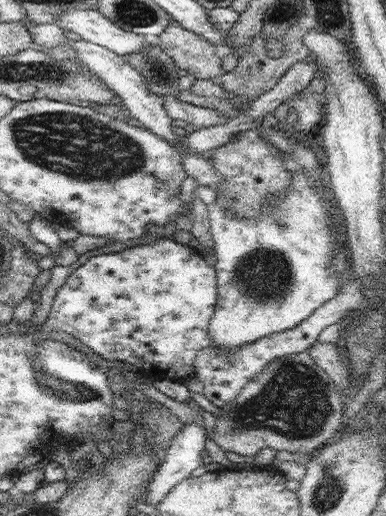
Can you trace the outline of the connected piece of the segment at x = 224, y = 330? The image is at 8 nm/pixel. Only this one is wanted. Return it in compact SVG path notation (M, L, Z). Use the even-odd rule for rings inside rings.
M189 151L183 153L181 160L186 176L193 176L198 186L209 187L217 193L215 203L208 209L211 236L215 243L213 249L215 255L211 255L211 259L216 270L218 288L218 305L209 324L211 345L221 351L235 351L241 345L259 341L263 336L269 336L273 332L290 330L303 322L323 303L337 296L343 280L337 275L331 275L333 274L331 262L335 254L333 246L341 228L336 225L336 219L329 216L332 210L316 190L316 182L299 165L289 165L291 182L286 188L286 194L278 196L276 202L270 200L270 196L266 196L263 213L253 220L245 217L237 218L230 214L227 208L228 200L224 193L220 192L221 175L215 171L211 159L204 158L203 153Z

